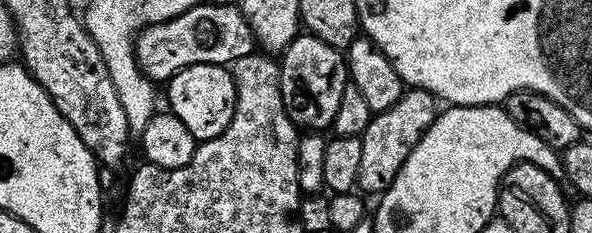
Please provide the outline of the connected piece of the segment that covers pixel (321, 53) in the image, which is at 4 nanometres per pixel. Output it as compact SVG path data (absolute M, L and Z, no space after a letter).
M301 32L279 55L278 61L282 104L290 120L304 132L327 131L334 116L338 116L342 88L350 85L345 55L338 48L326 44L326 40L318 40L318 36Z

